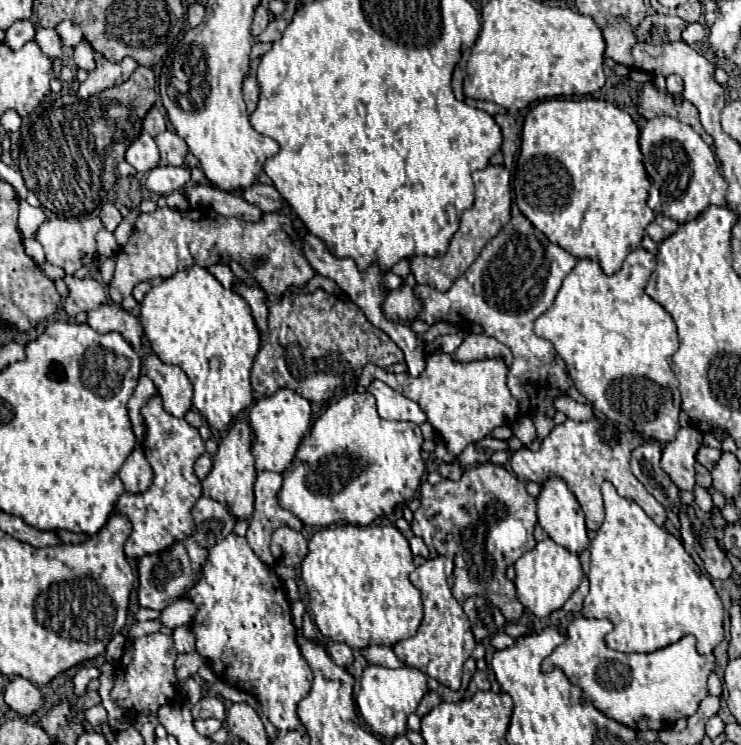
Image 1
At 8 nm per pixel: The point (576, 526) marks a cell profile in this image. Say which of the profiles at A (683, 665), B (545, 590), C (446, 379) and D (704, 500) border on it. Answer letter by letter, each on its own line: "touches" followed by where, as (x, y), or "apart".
A: apart
B: touches (562, 546)
C: apart
D: apart

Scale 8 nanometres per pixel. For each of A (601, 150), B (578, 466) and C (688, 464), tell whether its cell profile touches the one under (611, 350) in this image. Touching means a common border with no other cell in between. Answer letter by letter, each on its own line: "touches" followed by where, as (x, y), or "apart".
A: touches (600, 266)
B: touches (636, 433)
C: touches (674, 436)

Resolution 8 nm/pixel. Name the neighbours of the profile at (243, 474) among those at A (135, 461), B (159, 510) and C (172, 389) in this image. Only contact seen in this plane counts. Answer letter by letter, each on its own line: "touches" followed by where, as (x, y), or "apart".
A: apart
B: touches (201, 487)
C: apart

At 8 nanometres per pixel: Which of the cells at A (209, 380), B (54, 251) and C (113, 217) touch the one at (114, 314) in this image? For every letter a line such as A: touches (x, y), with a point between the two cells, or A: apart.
A: touches (141, 326)
B: apart
C: apart

